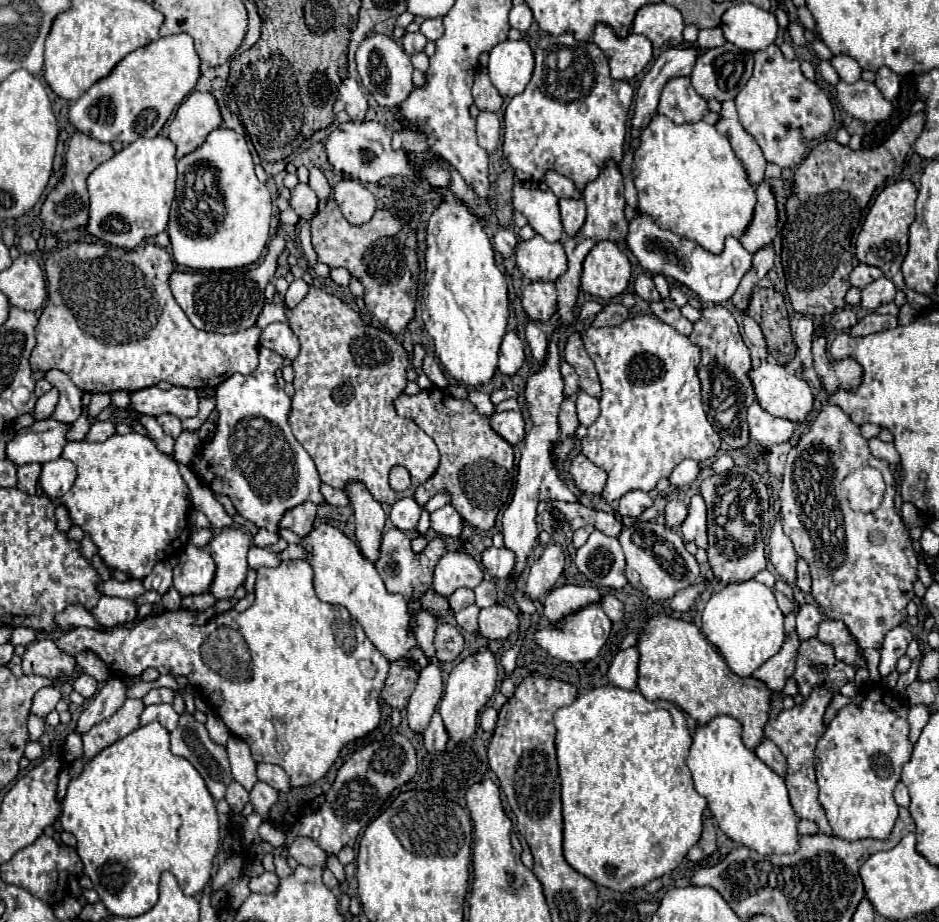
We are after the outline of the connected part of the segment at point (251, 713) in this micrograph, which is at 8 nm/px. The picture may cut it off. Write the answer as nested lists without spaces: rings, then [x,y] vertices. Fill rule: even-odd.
[[[285,560],[275,568],[259,568],[255,602],[241,614],[221,614],[215,622],[201,628],[191,624],[191,612],[177,610],[141,618],[133,628],[73,628],[57,640],[57,646],[73,656],[85,650],[95,652],[115,676],[123,678],[139,676],[145,668],[157,668],[161,674],[185,676],[189,684],[199,688],[217,706],[217,712],[231,734],[249,744],[253,760],[281,766],[289,774],[293,788],[321,780],[345,744],[363,738],[377,728],[379,692],[389,672],[389,660],[383,658],[383,654],[367,640],[365,632],[349,616],[349,612],[343,606],[321,602],[315,596],[313,572],[307,560]],[[221,626],[229,626],[231,630],[221,632]],[[217,634],[229,636],[231,642],[233,634],[239,634],[245,644],[241,644],[243,648],[239,644],[235,644],[235,648],[227,646],[225,654],[221,654],[223,658],[213,652],[205,660],[203,646]]]

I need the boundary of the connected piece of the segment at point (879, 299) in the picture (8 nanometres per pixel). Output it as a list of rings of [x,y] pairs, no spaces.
[[[879,278],[879,280],[875,280],[863,288],[861,306],[865,310],[875,310],[881,304],[889,304],[895,298],[895,290],[897,288],[893,286],[893,282],[889,278]]]

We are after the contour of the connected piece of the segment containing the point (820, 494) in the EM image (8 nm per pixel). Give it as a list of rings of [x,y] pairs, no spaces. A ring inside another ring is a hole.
[[[827,404],[821,408],[821,412],[815,416],[815,420],[807,426],[807,432],[801,436],[799,444],[791,448],[785,464],[783,474],[783,486],[779,492],[779,506],[783,516],[783,530],[795,544],[795,550],[801,558],[809,562],[811,576],[813,576],[813,588],[811,594],[815,602],[823,608],[827,618],[831,620],[843,620],[855,640],[859,640],[859,646],[869,662],[869,674],[875,682],[879,682],[879,646],[883,642],[883,636],[905,622],[907,618],[907,604],[913,600],[913,582],[917,580],[917,556],[915,550],[909,546],[909,532],[901,520],[901,516],[895,510],[895,478],[889,470],[889,464],[885,460],[875,458],[869,448],[867,440],[863,438],[857,424],[851,424],[851,418],[835,404]],[[859,466],[873,466],[879,468],[887,492],[881,502],[881,506],[875,512],[855,512],[849,508],[849,502],[841,492],[841,480]]]

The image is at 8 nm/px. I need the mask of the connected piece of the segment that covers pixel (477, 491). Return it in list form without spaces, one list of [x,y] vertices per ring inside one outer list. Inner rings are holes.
[[[437,388],[421,390],[415,396],[397,396],[395,410],[429,434],[441,452],[437,474],[415,492],[417,504],[425,506],[437,492],[449,492],[453,498],[451,504],[467,524],[483,532],[493,528],[495,516],[509,500],[513,488],[513,446],[491,428],[489,418],[477,414],[469,400],[455,400]]]

